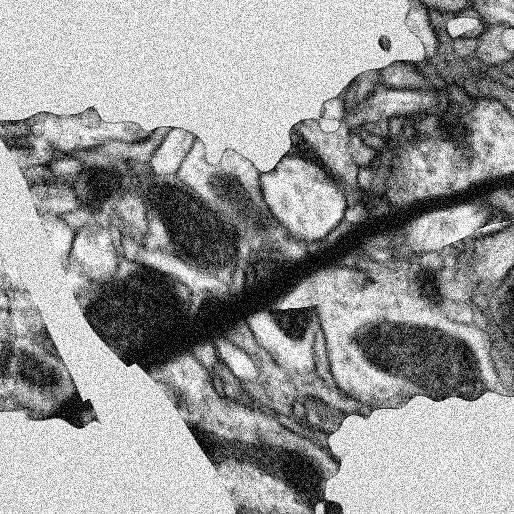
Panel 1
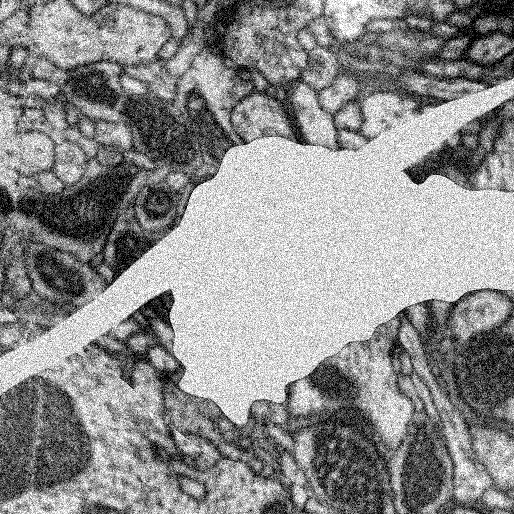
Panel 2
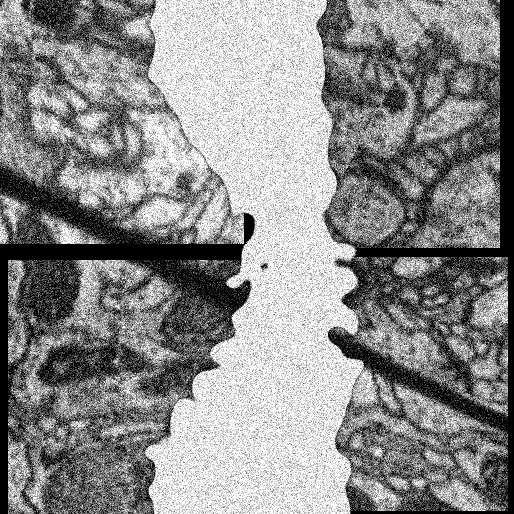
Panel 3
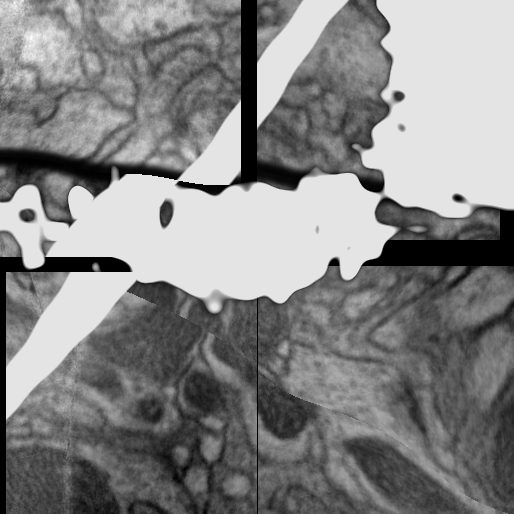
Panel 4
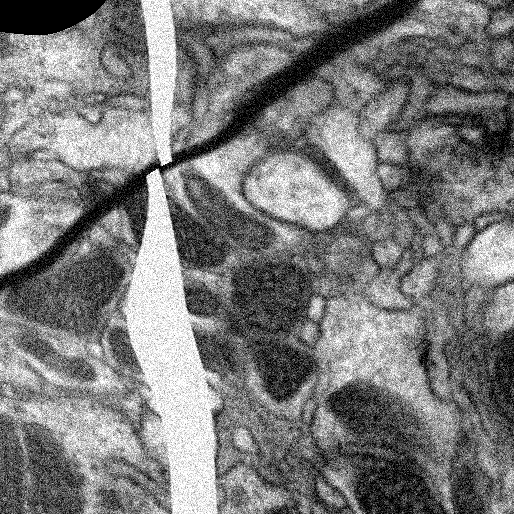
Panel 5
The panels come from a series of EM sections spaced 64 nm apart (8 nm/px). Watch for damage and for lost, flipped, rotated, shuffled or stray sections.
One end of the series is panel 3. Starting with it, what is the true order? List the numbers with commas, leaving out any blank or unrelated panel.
3, 1, 4, 5, 2

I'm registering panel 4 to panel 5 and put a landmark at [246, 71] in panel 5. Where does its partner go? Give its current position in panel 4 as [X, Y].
[173, 76]

